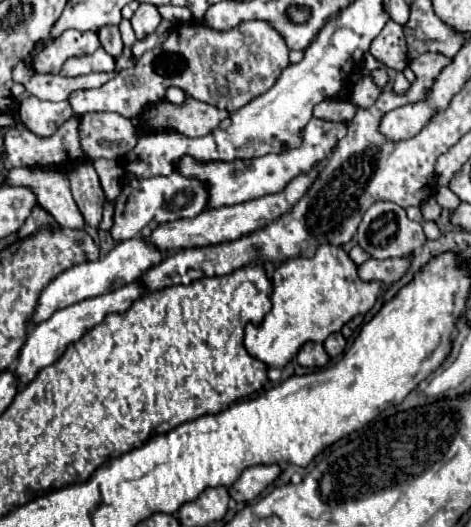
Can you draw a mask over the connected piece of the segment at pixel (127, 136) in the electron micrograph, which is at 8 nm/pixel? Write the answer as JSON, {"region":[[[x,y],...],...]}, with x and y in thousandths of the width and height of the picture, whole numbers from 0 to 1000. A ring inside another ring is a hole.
{"region":[[[185,214],[168,226],[168,264],[189,306],[261,302],[291,271],[282,233],[253,214]]]}

